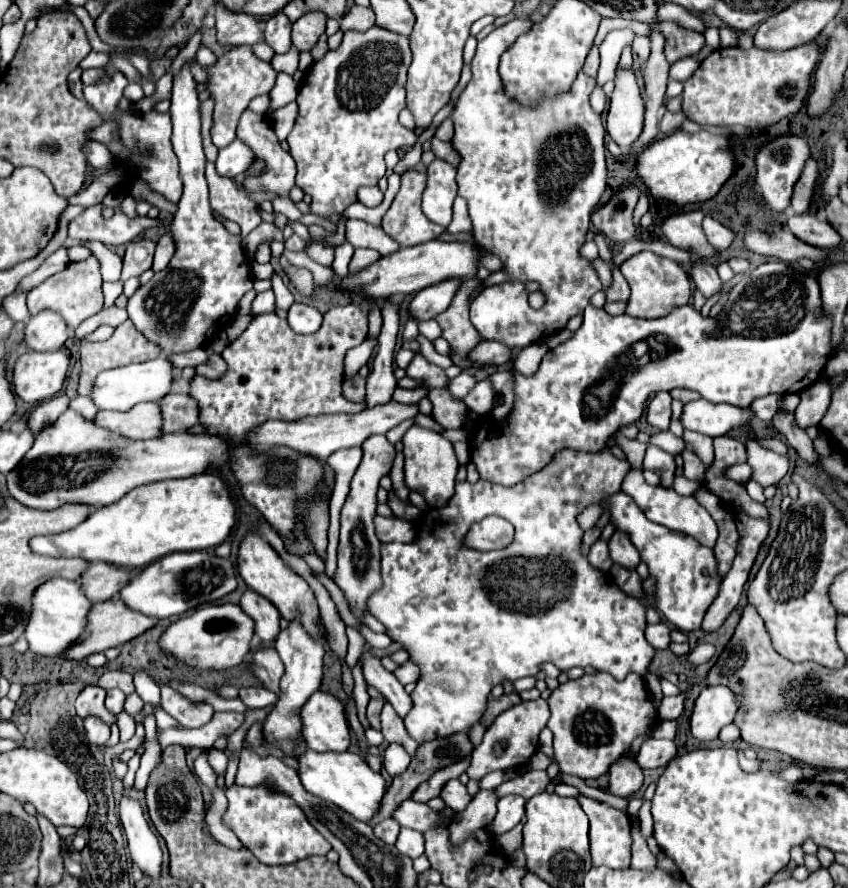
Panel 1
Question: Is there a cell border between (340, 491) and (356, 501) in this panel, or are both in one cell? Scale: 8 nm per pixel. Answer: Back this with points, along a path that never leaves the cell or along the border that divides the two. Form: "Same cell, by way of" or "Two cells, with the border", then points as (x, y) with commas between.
Two cells, with the border (333, 577), (337, 567), (341, 510), (348, 496), (352, 477), (355, 475), (363, 457), (361, 447)

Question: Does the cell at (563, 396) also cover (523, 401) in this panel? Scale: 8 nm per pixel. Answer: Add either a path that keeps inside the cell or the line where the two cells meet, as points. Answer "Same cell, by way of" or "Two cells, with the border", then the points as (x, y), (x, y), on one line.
Same cell, by way of (552, 402)

